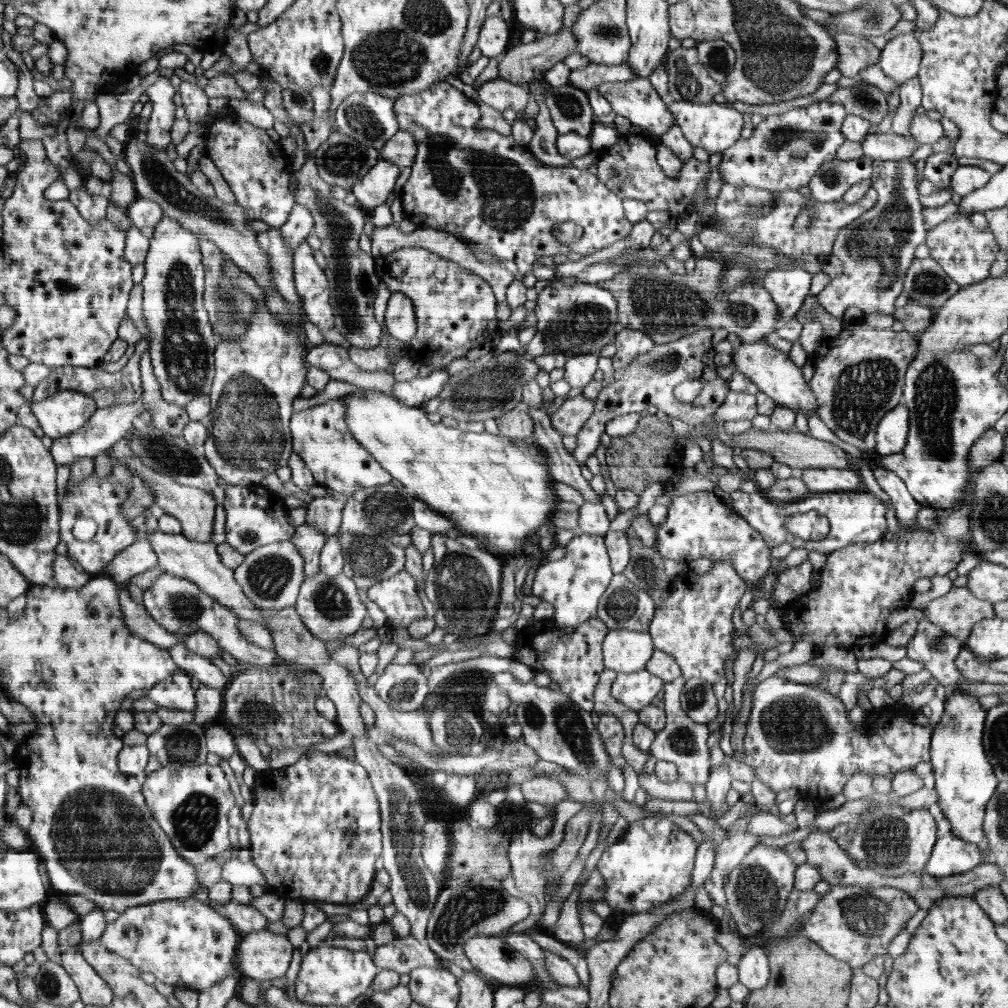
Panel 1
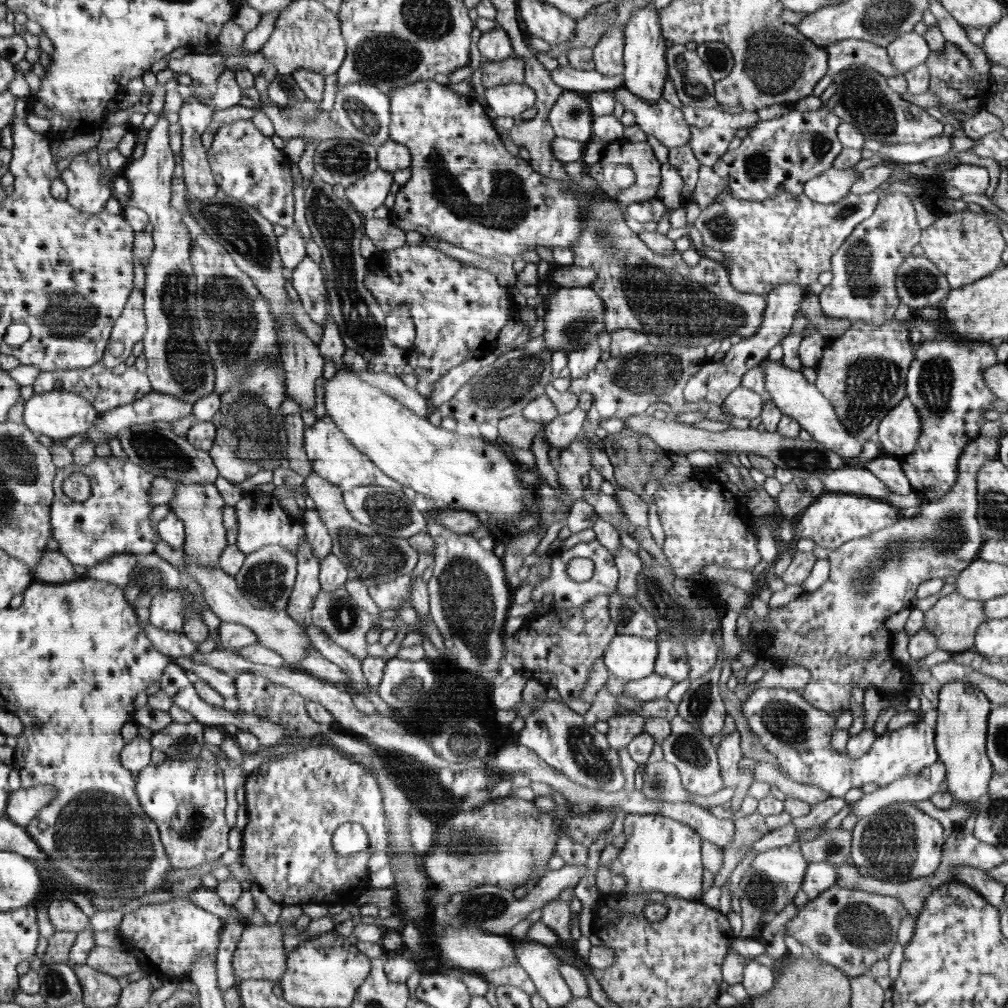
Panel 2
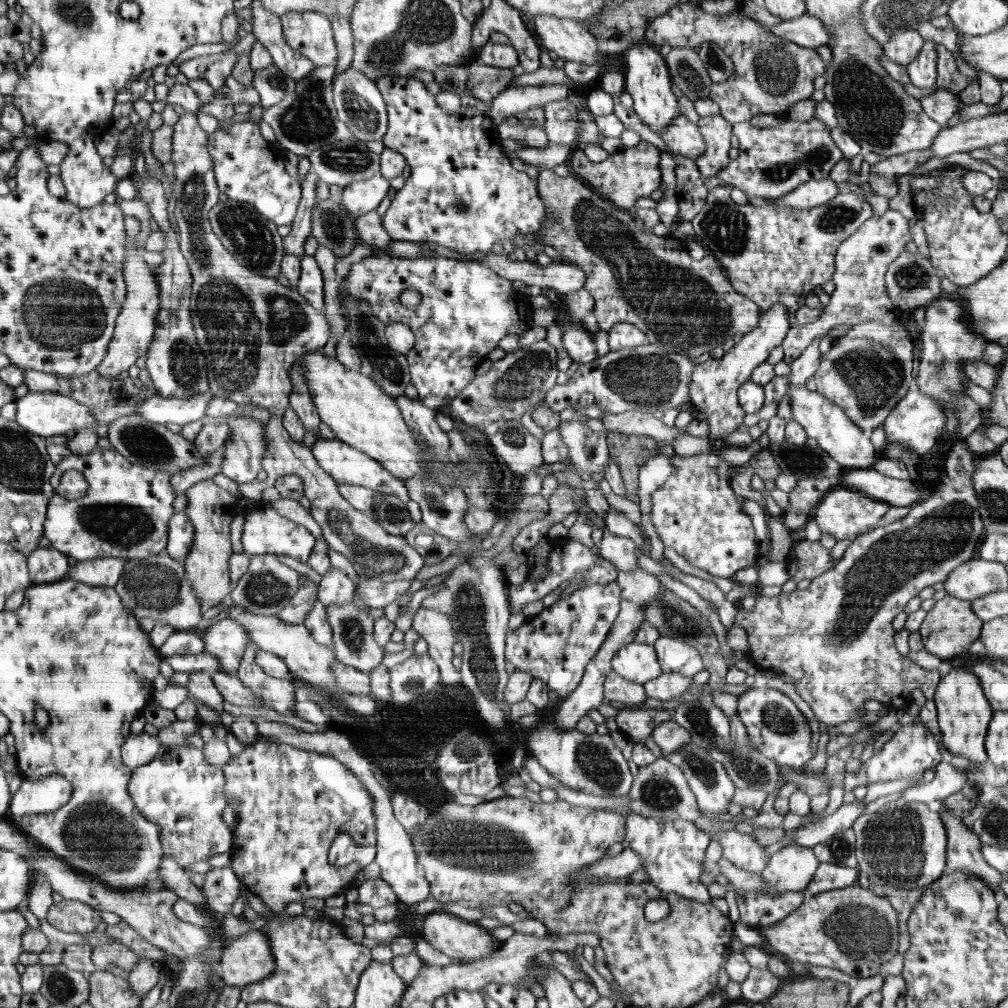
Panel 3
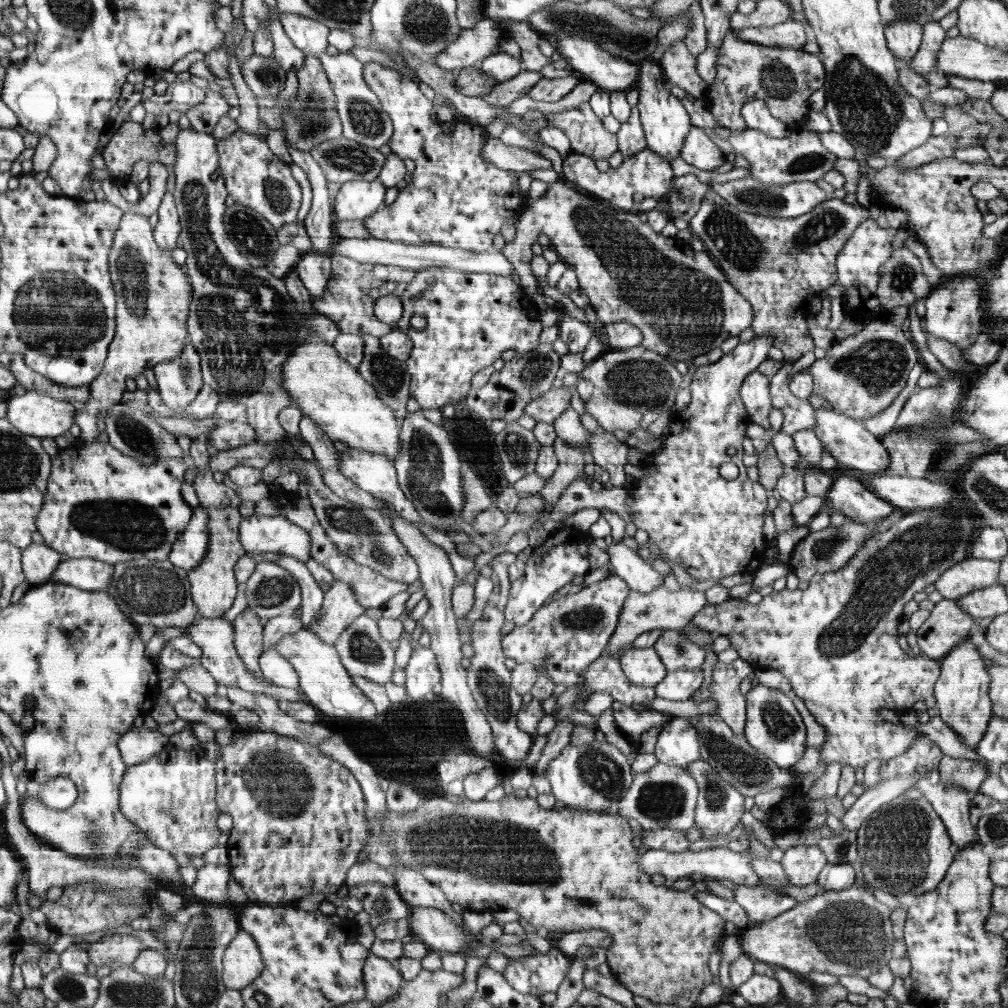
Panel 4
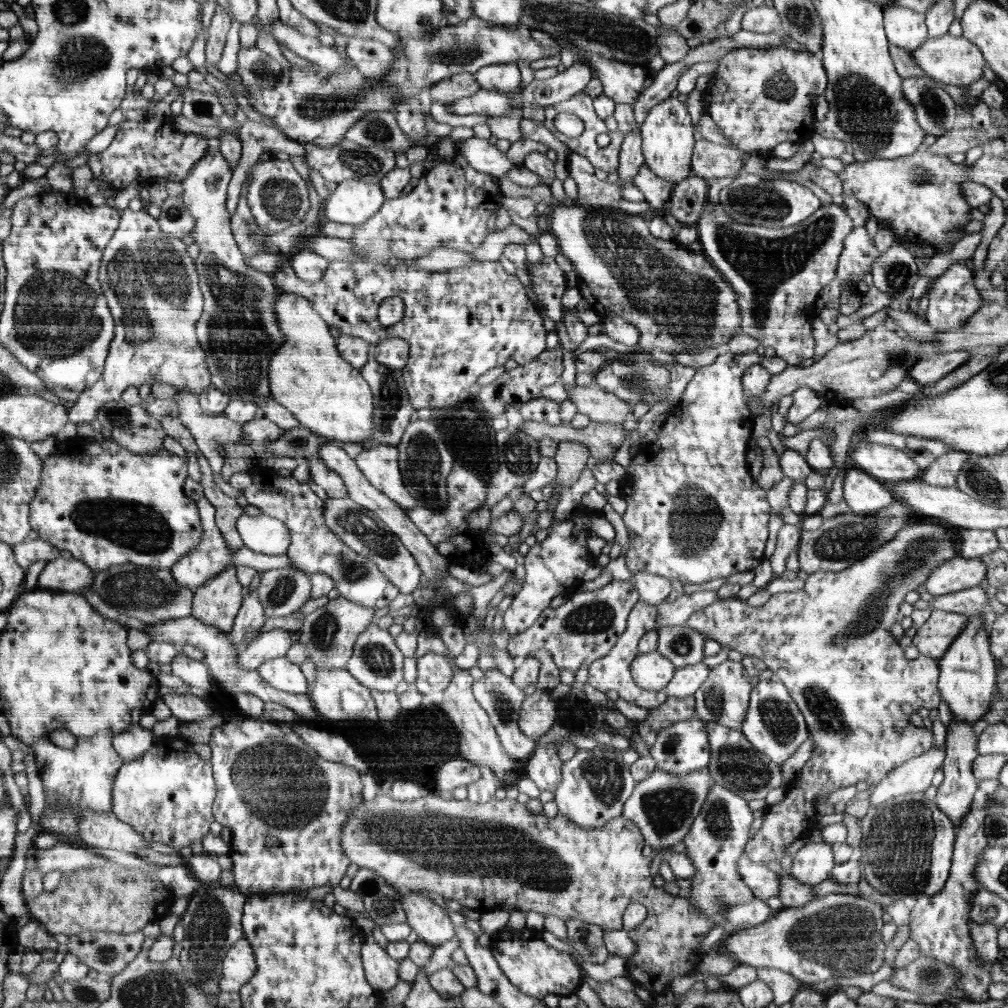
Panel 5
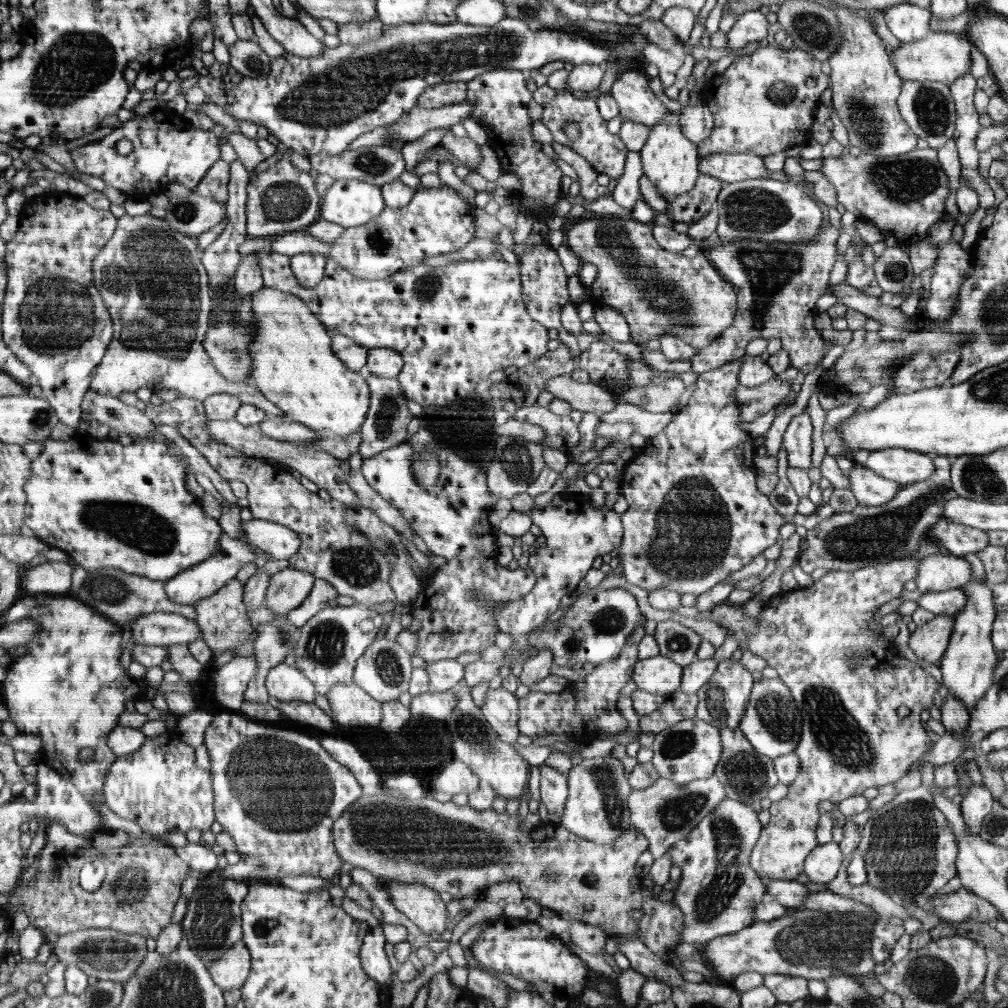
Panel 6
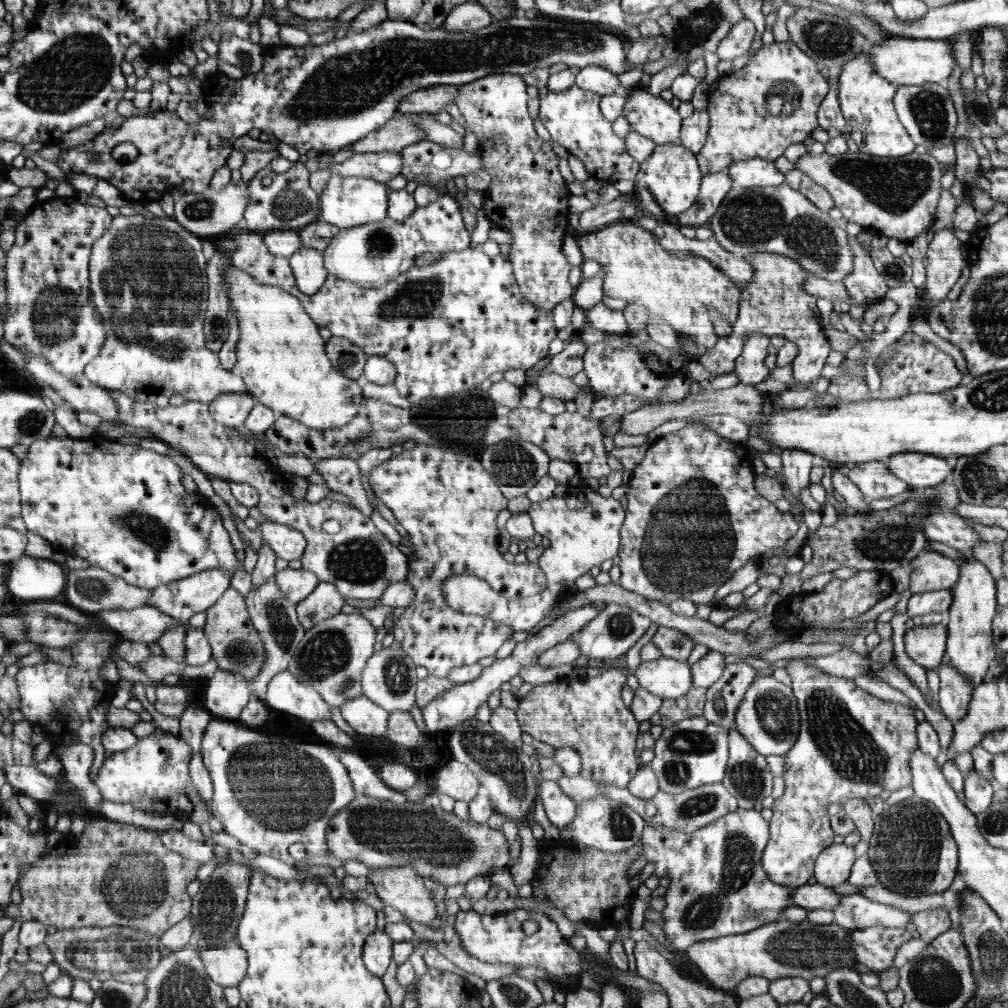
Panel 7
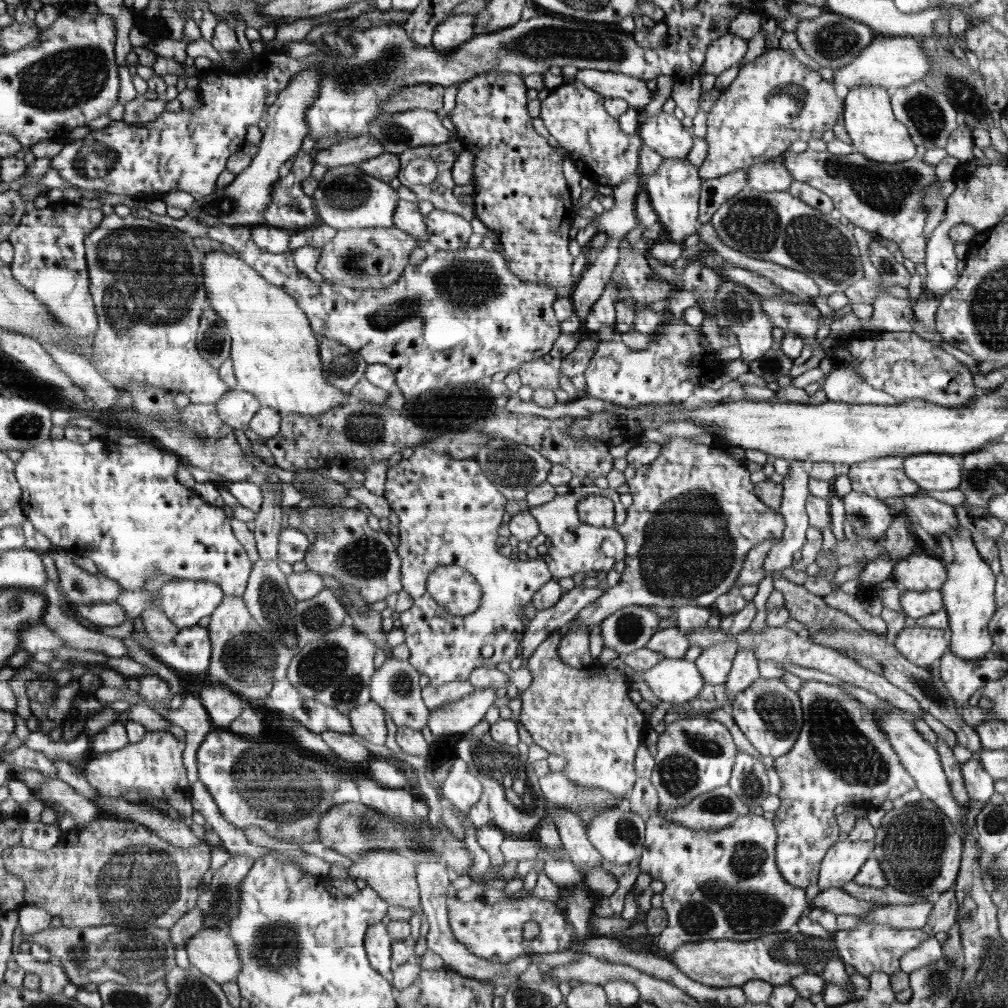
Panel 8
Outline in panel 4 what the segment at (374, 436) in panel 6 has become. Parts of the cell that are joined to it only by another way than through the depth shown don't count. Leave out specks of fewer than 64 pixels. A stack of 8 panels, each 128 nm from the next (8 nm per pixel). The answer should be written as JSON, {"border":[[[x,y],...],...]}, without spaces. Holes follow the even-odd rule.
{"border":[[[360,334],[364,341],[364,356],[359,372],[375,385],[376,392],[402,422],[407,415],[406,402],[411,396],[411,376],[403,360],[394,360],[380,344],[377,336]]]}

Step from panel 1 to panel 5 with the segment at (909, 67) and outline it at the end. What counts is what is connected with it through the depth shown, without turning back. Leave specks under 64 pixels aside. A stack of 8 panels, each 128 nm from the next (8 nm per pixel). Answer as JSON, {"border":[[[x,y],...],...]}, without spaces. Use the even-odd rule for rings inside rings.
{"border":[[[886,7],[883,24],[888,42],[908,52],[916,51],[928,39],[925,15],[911,8]]]}

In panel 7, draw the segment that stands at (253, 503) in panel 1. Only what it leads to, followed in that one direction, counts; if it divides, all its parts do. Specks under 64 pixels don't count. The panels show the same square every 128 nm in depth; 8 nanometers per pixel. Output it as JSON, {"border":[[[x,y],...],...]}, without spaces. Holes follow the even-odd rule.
{"border":[[[271,521],[259,524],[257,532],[262,532],[263,543],[272,548],[277,558],[289,563],[303,557],[308,541],[298,530]]]}

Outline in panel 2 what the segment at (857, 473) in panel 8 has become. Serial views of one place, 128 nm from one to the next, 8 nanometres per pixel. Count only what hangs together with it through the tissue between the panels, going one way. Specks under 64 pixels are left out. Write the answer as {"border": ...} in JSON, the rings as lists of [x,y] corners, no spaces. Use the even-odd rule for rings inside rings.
{"border":[[[827,493],[818,497],[814,504],[810,504],[809,509],[800,514],[800,518],[792,523],[795,528],[795,539],[811,539],[817,546],[834,551],[842,544],[850,540],[862,539],[872,535],[872,533],[880,531],[884,528],[892,526],[898,520],[896,508],[885,500],[877,500],[873,497],[858,497],[845,493]]]}

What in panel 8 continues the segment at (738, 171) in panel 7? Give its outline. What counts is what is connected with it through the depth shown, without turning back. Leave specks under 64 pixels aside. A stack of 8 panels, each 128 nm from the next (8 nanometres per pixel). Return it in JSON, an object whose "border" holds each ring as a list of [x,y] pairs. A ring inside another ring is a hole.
{"border":[[[774,161],[758,163],[747,170],[747,184],[761,192],[786,191],[794,179],[783,164]]]}

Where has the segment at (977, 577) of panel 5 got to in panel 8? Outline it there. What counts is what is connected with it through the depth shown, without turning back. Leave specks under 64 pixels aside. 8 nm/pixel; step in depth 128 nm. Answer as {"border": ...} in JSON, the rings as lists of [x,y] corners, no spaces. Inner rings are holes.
{"border":[[[934,553],[912,554],[896,562],[893,573],[908,591],[940,591],[946,581],[946,568]]]}

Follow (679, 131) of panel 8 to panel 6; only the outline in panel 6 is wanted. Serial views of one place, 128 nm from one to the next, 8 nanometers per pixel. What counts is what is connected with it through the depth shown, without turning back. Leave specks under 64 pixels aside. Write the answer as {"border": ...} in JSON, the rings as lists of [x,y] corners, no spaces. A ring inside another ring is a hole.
{"border":[[[641,69],[620,73],[610,95],[616,100],[622,118],[645,124],[649,130],[672,113],[656,98],[649,87],[650,78]]]}

